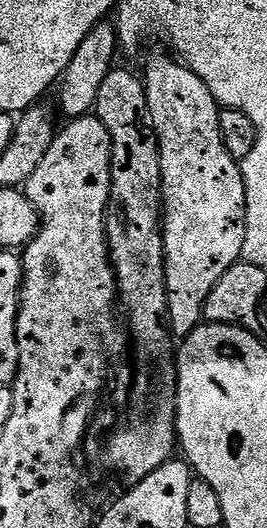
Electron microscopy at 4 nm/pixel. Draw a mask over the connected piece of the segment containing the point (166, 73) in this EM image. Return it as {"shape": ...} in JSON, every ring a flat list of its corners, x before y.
{"shape":[[154,54,146,62,146,95,148,96,148,108,150,109,150,119,154,125,154,131,158,137,158,151,160,152,160,168,162,169,162,243,166,253,166,296,168,298,168,308,166,309,166,320,168,329,175,339,181,340,190,335,194,329,204,322,204,311,208,296,212,294,212,288,220,284,220,276,228,272,228,268,235,266,242,258,244,248,244,232,246,231,246,189,242,179,242,167,234,161,232,156,228,156,228,148,224,148,224,140,220,136,220,120,218,119,220,107,212,96,208,84,196,76,196,72,189,70,177,57,166,54]]}

